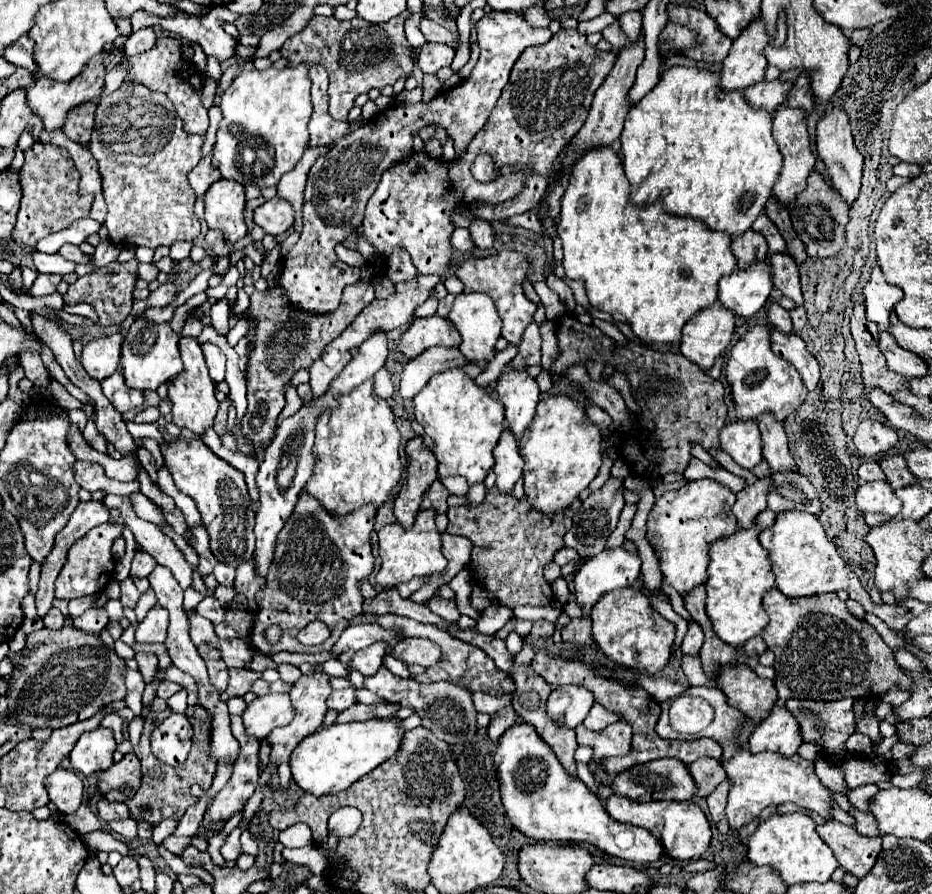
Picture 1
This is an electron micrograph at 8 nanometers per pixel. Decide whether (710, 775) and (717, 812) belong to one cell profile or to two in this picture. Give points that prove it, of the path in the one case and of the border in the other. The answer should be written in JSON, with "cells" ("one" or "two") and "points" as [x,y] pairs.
{"cells":"two","points":[[706,799],[716,790],[716,787],[720,786],[720,783],[726,781]]}

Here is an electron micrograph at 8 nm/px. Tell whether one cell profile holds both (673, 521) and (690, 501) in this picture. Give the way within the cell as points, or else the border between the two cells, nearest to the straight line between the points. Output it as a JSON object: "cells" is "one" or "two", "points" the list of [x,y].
{"cells":"one","points":[[679,509]]}

